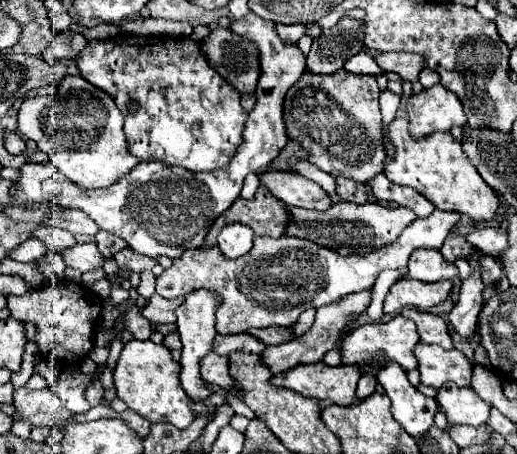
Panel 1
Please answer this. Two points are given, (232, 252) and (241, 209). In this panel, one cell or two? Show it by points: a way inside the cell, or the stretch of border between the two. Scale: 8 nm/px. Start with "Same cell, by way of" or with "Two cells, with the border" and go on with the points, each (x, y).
Two cells, with the border (217, 246), (217, 236), (219, 235), (219, 232), (225, 226), (228, 226), (230, 223), (241, 223), (242, 225), (248, 226), (255, 233), (255, 236)

